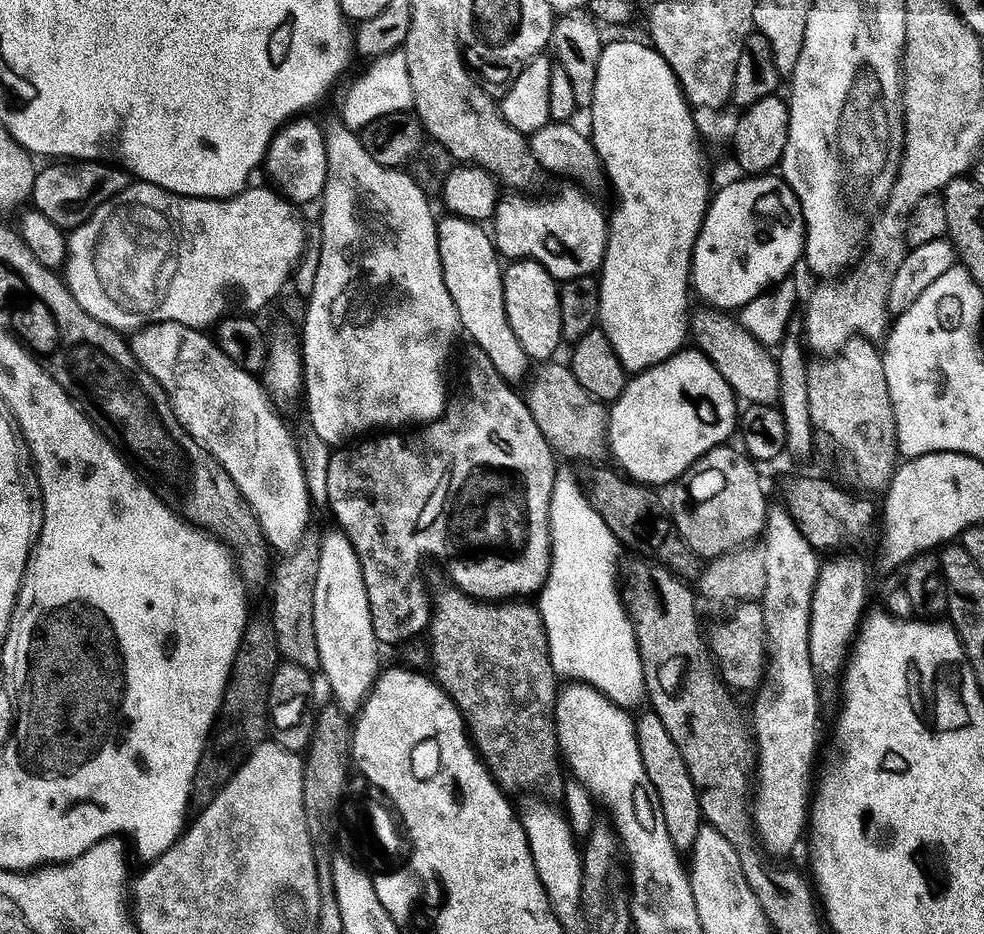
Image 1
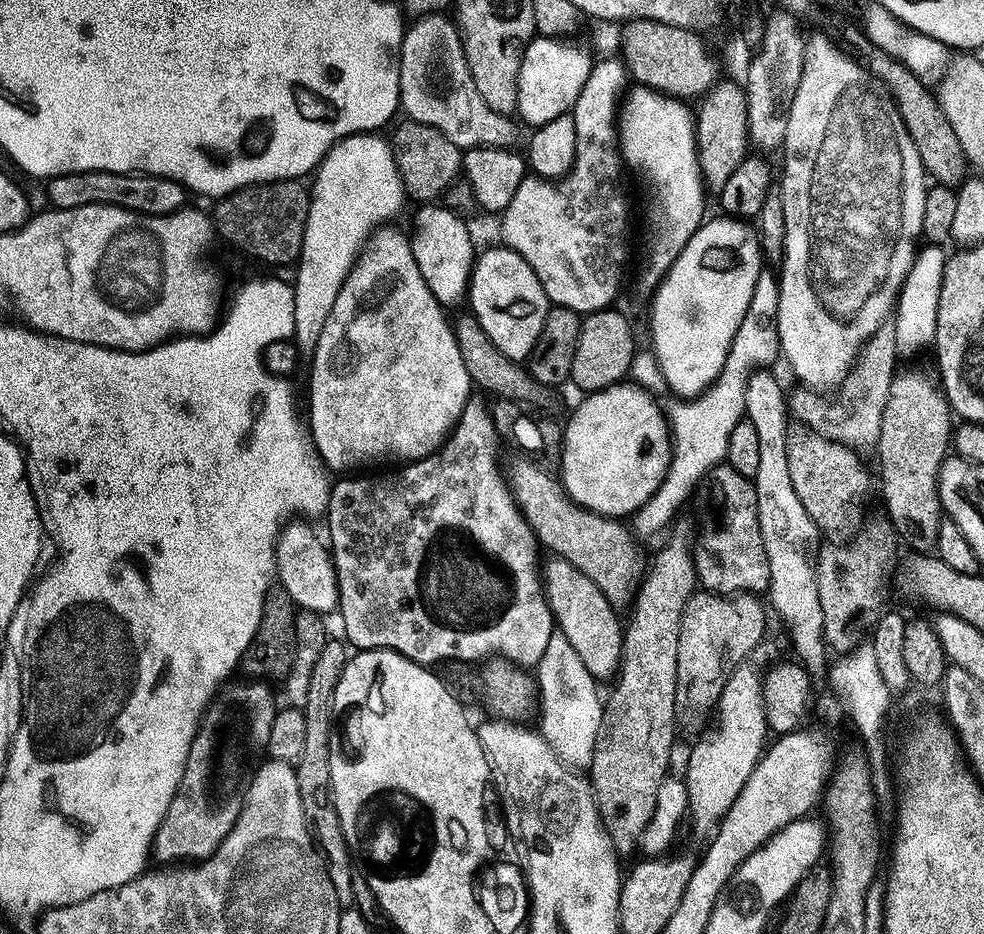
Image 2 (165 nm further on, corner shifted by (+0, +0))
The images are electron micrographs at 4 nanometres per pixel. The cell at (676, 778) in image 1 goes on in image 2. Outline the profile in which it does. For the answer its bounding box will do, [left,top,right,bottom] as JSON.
[542,557,623,681]

